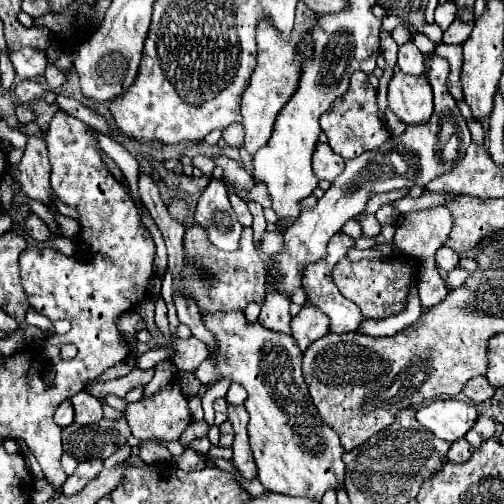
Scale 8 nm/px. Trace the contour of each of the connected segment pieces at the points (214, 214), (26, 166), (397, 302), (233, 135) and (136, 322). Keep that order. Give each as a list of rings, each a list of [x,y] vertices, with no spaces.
[[[219,170],[213,172],[213,178],[209,180],[207,188],[199,196],[195,222],[207,228],[209,240],[217,248],[229,250],[229,252],[239,248],[239,238],[243,228],[237,222],[237,216],[227,200],[227,186]]]
[[[45,134],[27,138],[25,154],[17,166],[15,178],[19,180],[23,192],[39,202],[51,202],[51,186],[49,186],[49,158],[47,158],[47,142]]]
[[[405,254],[387,256],[381,260],[359,260],[359,262],[343,258],[333,268],[333,282],[345,298],[353,300],[361,308],[361,314],[367,320],[383,320],[387,316],[395,316],[405,310],[407,296],[415,280],[415,274],[419,272],[419,266],[421,262]]]
[[[235,122],[235,124],[231,124],[229,128],[225,128],[225,130],[223,130],[223,140],[225,140],[229,146],[241,150],[241,146],[243,146],[243,124],[241,124],[241,122]]]
[[[131,310],[127,314],[123,314],[117,320],[117,328],[121,330],[121,334],[126,337],[135,337],[135,334],[142,329],[146,329],[146,323],[137,315],[137,312]]]

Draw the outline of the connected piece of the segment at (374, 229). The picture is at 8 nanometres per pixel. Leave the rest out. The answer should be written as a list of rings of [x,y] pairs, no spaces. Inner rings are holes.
[[[373,214],[365,215],[361,221],[361,226],[363,237],[368,238],[376,237],[380,233],[382,228],[375,215]]]

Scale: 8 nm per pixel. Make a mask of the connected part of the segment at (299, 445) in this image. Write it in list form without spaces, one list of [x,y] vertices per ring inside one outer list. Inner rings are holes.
[[[203,312],[203,324],[215,336],[215,350],[195,370],[202,384],[229,378],[247,390],[245,410],[249,414],[249,442],[259,468],[259,482],[287,496],[321,500],[325,490],[339,486],[345,478],[339,436],[319,420],[307,384],[301,376],[301,350],[291,334],[275,332],[257,322],[247,322],[245,312]]]

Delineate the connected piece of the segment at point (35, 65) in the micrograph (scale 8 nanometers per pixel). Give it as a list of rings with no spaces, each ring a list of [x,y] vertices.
[[[21,48],[11,54],[11,62],[18,76],[23,79],[34,79],[45,72],[45,52],[39,48]]]

